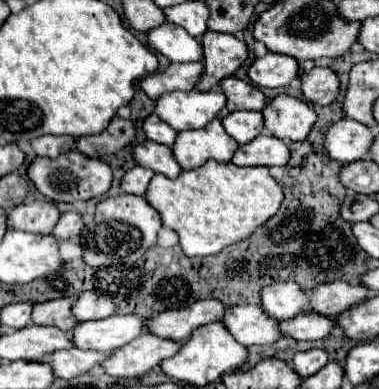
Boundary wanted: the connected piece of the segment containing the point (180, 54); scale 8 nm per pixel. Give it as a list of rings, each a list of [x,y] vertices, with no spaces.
[[[164,23],[152,29],[148,33],[148,45],[152,51],[162,53],[168,61],[202,61],[204,57],[200,41],[172,23]]]

